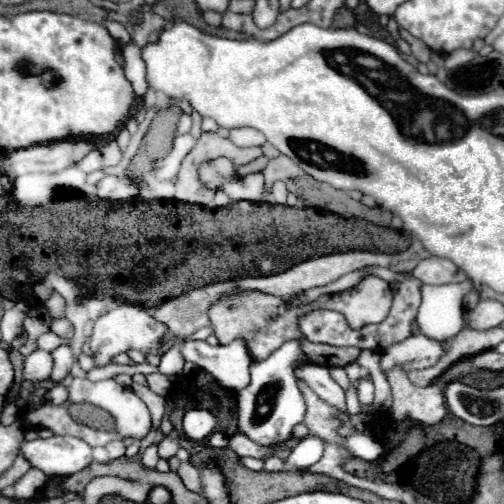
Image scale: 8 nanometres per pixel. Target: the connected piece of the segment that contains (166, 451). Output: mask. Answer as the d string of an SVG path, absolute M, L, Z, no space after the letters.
M176 432L172 434L172 436L166 436L160 444L158 444L158 456L160 458L172 458L172 456L176 456L176 452L178 452L178 440L176 440Z

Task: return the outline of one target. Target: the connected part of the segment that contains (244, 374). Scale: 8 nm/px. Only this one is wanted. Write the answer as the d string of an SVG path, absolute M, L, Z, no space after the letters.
M244 340L210 346L208 342L182 342L182 354L202 370L210 372L224 388L242 390L250 382L251 356Z

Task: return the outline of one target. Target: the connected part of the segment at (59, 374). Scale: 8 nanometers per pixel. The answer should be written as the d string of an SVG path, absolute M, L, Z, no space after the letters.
M60 346L60 348L52 350L52 358L54 358L54 372L52 372L50 380L56 384L70 374L74 358L72 358L72 350L68 346Z

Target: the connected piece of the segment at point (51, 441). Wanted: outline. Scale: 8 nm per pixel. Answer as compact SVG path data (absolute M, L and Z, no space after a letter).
M74 436L22 440L20 454L46 476L72 476L92 462L92 448Z

